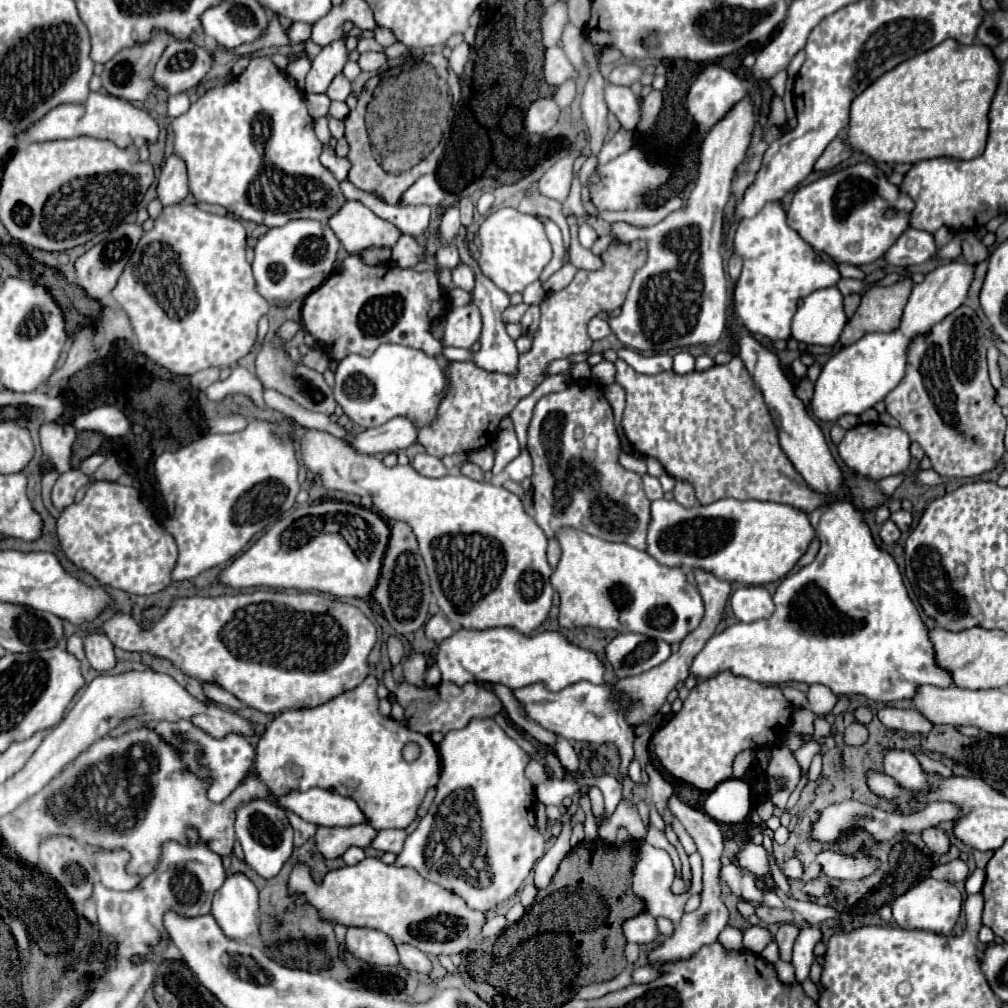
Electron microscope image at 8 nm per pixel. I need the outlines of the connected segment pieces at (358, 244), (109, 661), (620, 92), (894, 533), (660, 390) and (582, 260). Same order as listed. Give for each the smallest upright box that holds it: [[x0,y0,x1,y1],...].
[[329,199,401,255],[85,633,115,671],[605,83,641,129],[879,519,899,545],[615,357,827,513],[567,215,601,269]]

